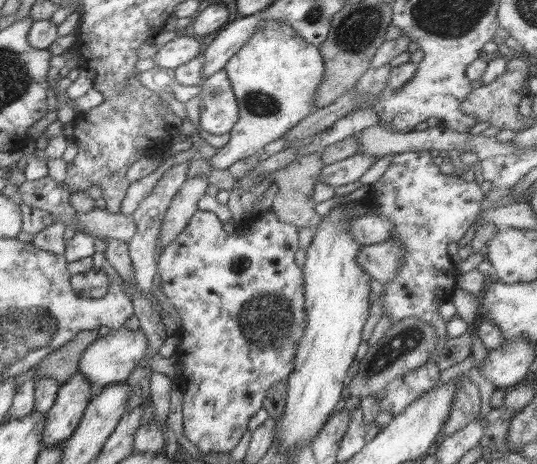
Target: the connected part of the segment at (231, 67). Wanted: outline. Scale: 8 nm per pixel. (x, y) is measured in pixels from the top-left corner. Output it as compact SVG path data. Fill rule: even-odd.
M265 20L257 24L255 32L247 38L223 66L238 106L238 119L229 133L229 141L208 160L211 170L227 170L235 161L245 157L258 157L264 153L263 147L269 142L282 138L303 117L312 113L312 98L321 76L323 59L318 46L307 43L289 24L275 20Z

